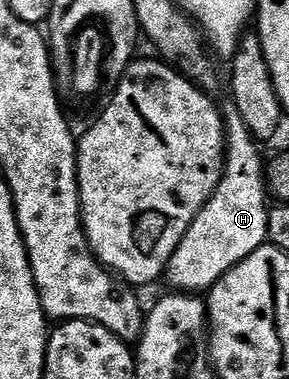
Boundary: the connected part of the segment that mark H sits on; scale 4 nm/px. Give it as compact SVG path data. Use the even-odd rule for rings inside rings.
M225 103L222 107L226 148L224 175L168 263L166 279L180 293L207 292L232 267L265 246L268 239L270 199L266 194L266 159L260 156L261 144L250 133L246 121L242 121L242 113L238 113L235 103Z

